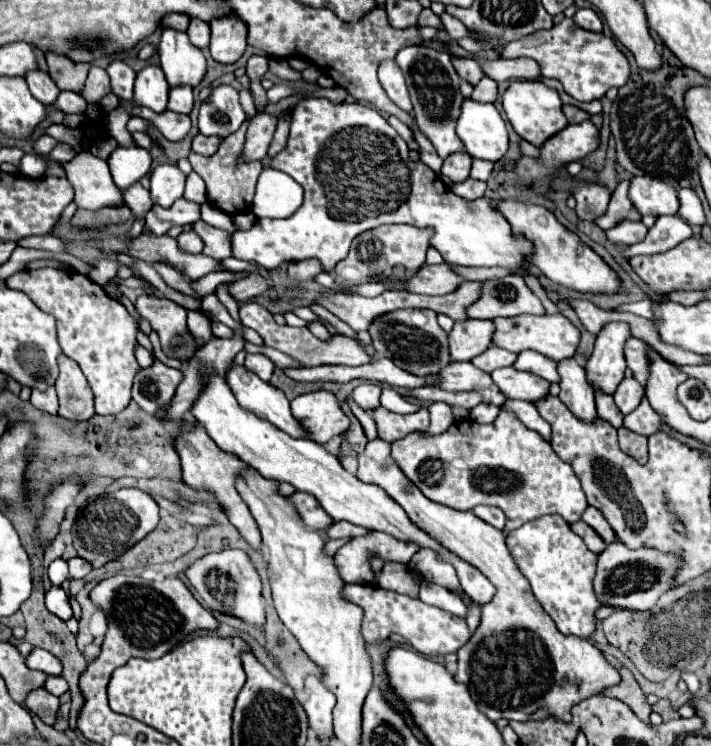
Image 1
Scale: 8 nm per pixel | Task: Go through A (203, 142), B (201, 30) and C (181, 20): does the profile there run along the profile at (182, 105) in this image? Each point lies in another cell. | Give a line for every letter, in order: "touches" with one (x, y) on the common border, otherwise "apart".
A: apart
B: apart
C: apart

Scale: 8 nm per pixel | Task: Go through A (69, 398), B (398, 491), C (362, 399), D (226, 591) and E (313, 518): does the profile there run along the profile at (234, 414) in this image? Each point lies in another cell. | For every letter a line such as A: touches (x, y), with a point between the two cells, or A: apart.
A: apart
B: touches (432, 535)
C: apart
D: apart
E: touches (317, 501)

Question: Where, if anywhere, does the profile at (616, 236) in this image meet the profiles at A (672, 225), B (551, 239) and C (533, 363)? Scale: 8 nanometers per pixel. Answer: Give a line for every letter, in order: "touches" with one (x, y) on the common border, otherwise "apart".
A: touches (637, 241)
B: apart
C: apart

